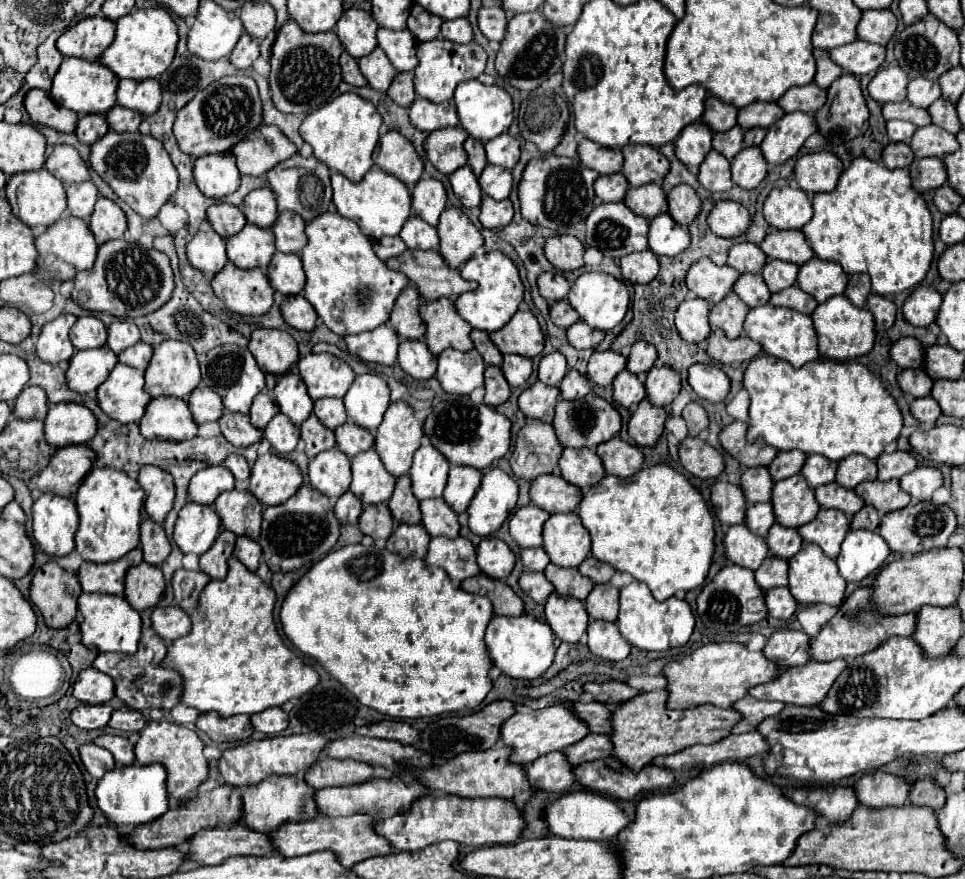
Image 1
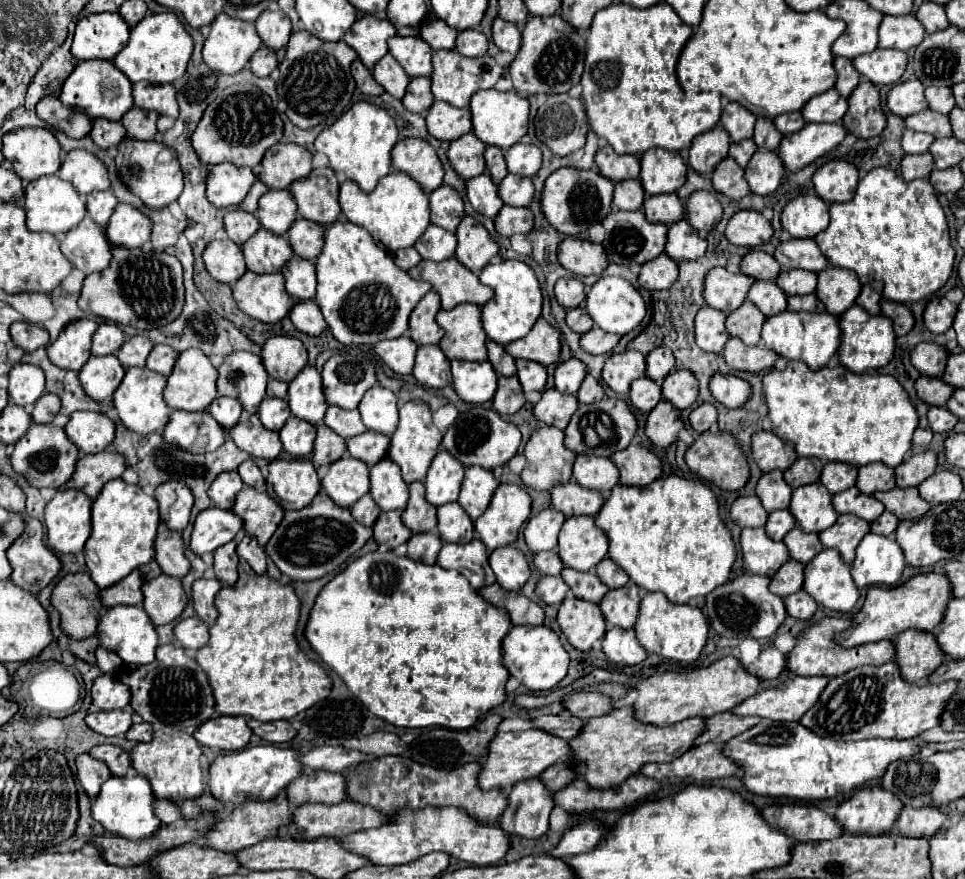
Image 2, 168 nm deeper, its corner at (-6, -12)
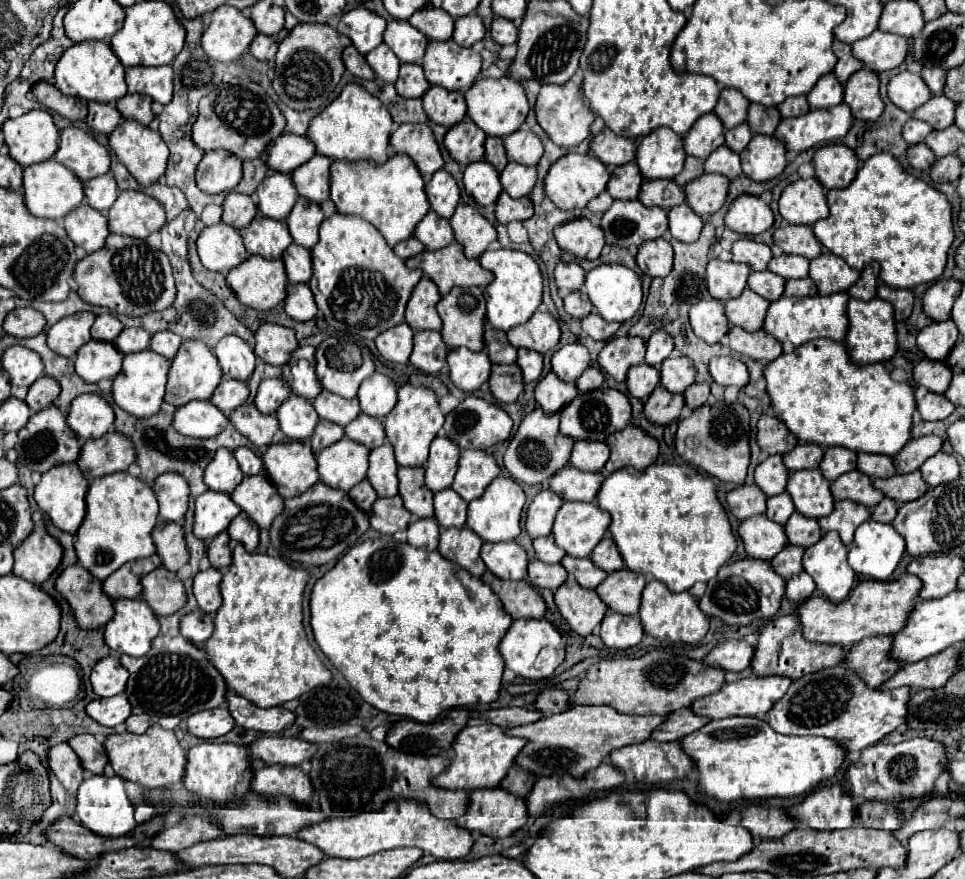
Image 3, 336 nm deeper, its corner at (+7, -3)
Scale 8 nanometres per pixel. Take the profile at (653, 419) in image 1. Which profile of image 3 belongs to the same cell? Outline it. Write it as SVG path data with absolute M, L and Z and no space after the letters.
M656 388L644 404L644 416L652 424L668 426L672 420L680 416L682 408L684 408L682 394L672 394L666 388Z

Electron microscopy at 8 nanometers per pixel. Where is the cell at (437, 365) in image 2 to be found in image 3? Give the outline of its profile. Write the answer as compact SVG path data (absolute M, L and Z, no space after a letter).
M416 332L414 334L414 348L410 354L410 364L424 374L438 374L446 366L448 348L442 342L440 332Z

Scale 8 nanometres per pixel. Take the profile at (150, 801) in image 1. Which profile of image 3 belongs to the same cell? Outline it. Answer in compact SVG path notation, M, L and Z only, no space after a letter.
M90 776L86 778L80 788L78 788L78 806L76 806L76 816L92 832L98 832L100 836L126 836L136 828L134 820L134 808L126 796L124 790L124 780L120 776Z

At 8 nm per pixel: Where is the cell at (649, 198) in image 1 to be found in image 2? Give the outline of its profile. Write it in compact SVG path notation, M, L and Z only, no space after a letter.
M677 193L647 197L643 211L651 223L665 223L665 225L673 225L675 221L681 221L685 217L685 205L677 197Z

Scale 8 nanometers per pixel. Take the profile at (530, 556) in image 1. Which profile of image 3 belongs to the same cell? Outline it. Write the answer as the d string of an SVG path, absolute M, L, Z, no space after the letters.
M542 536L542 538L536 538L534 540L534 550L536 550L536 558L546 562L546 564L556 564L560 562L560 558L564 556L564 550L560 550L552 536Z

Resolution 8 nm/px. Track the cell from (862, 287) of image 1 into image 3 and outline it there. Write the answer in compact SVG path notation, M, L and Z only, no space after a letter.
M866 266L860 274L860 280L848 290L850 298L860 298L860 300L872 300L876 296L876 284L878 278L876 278L876 272L872 266Z

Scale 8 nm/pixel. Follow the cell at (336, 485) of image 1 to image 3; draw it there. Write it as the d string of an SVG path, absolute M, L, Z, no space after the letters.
M348 438L338 440L318 454L318 474L320 482L330 488L348 492L360 480L366 478L368 470L368 448L356 444Z

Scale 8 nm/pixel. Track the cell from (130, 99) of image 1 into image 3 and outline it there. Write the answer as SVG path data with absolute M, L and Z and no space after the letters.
M126 68L126 84L130 94L146 94L154 102L168 104L172 100L172 68Z

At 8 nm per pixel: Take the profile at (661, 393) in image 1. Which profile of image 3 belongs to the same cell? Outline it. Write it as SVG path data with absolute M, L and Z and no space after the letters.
M670 356L660 366L660 384L676 394L682 394L694 382L694 364L686 356Z

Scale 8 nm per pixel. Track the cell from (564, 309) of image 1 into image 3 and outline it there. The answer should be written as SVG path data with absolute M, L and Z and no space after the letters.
M576 290L576 292L570 292L566 298L564 298L564 310L572 316L572 318L586 318L590 312L592 312L592 304L586 296L584 290Z

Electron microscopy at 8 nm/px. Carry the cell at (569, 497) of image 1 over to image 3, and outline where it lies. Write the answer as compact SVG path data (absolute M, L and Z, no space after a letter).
M572 466L562 468L548 480L548 488L556 492L562 500L570 502L594 502L602 484L602 474L578 472Z

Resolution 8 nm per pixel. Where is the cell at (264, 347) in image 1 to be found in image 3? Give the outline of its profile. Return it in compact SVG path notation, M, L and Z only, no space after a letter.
M262 324L254 336L254 354L270 366L284 366L298 346L294 330L278 324Z

